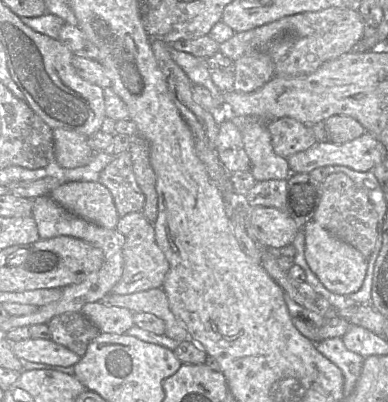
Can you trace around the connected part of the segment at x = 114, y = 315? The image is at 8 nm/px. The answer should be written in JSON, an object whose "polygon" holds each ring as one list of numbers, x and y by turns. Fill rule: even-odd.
{"polygon":[[100,302,87,303,81,314,104,333,126,334,135,325,134,313,127,308]]}

